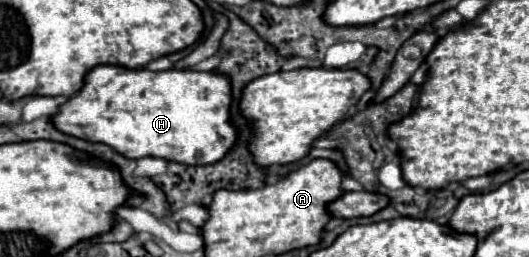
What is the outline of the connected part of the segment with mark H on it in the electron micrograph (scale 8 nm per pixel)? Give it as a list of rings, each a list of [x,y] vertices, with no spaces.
[[[94,66],[86,72],[84,84],[78,94],[64,102],[58,112],[52,116],[56,130],[68,136],[76,136],[90,142],[102,142],[114,148],[126,158],[144,158],[154,156],[168,162],[182,164],[210,164],[226,156],[226,150],[234,146],[236,132],[228,122],[230,106],[230,82],[218,78],[210,72],[192,72],[192,70],[164,70],[152,72],[148,68],[130,70],[122,66]]]

